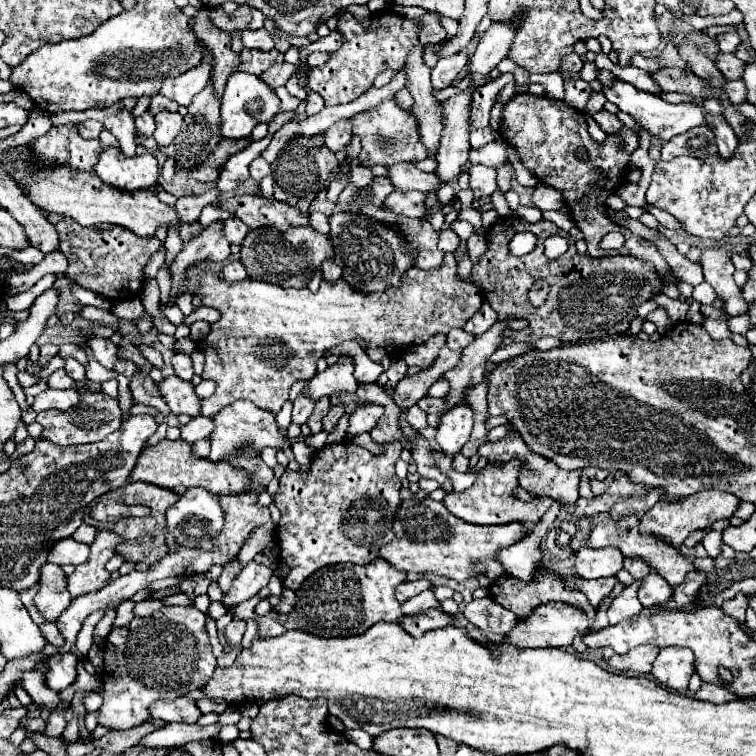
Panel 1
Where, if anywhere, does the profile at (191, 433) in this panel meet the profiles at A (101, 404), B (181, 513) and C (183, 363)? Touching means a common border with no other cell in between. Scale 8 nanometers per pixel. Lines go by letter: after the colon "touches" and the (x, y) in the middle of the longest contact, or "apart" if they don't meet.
A: apart
B: apart
C: apart

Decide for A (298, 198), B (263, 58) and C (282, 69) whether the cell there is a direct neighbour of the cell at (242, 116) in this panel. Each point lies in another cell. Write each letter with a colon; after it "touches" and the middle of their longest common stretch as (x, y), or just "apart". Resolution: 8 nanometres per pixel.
A: apart
B: touches (248, 72)
C: touches (266, 83)

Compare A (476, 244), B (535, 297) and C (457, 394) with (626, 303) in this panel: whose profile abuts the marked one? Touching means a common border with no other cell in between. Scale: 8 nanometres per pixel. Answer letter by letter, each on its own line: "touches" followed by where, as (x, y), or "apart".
A: touches (486, 252)
B: touches (532, 287)
C: touches (515, 331)

